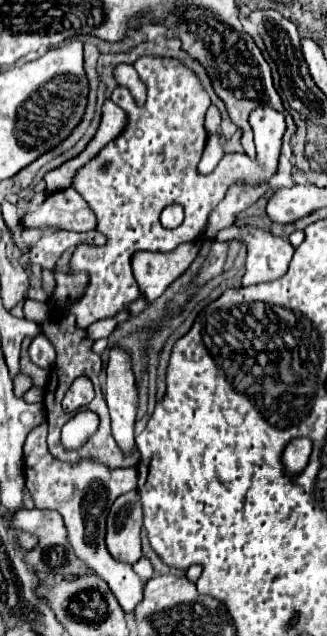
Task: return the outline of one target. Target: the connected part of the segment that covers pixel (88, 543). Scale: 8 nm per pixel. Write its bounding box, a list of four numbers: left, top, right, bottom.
[24,424,144,612]

